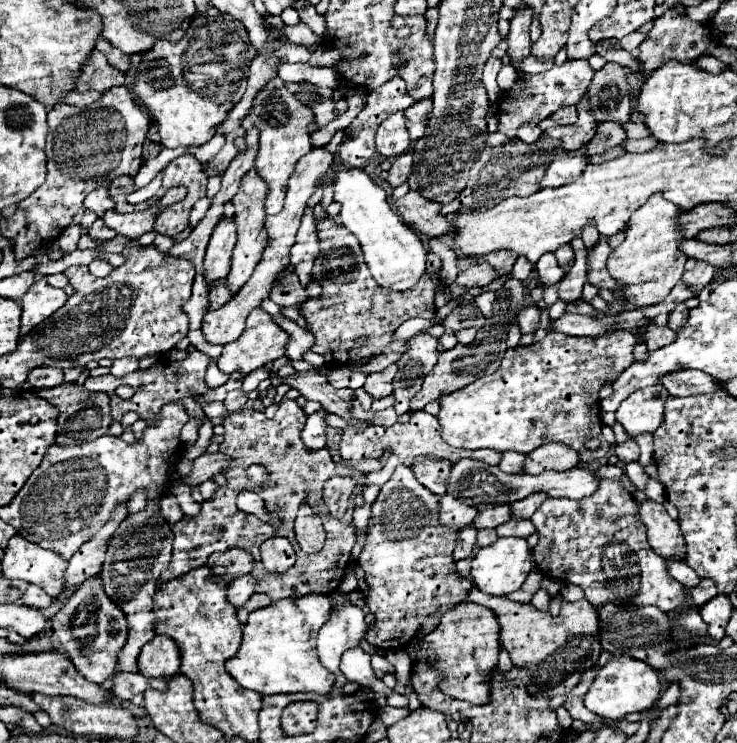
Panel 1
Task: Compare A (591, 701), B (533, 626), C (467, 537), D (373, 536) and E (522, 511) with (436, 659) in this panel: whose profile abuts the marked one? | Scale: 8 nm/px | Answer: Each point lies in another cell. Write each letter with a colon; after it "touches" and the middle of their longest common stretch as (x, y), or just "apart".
A: apart
B: touches (495, 615)
C: apart
D: touches (453, 608)
E: apart

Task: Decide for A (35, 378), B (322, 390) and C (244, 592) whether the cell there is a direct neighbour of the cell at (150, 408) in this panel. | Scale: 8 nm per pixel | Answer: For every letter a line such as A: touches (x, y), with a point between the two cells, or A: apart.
A: apart
B: apart
C: apart

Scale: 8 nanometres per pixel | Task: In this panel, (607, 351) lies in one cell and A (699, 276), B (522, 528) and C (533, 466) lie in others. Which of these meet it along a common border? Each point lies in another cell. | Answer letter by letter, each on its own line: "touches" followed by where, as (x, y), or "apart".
A: apart
B: apart
C: touches (560, 444)

